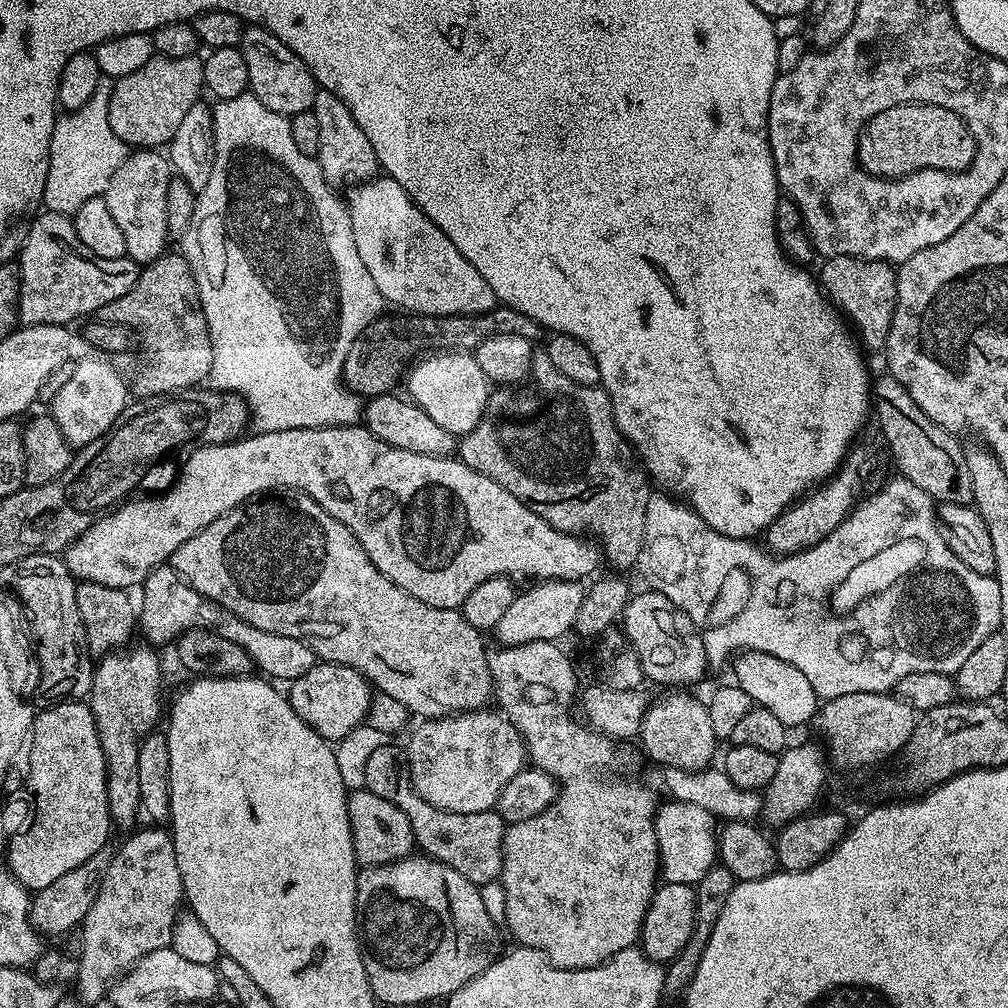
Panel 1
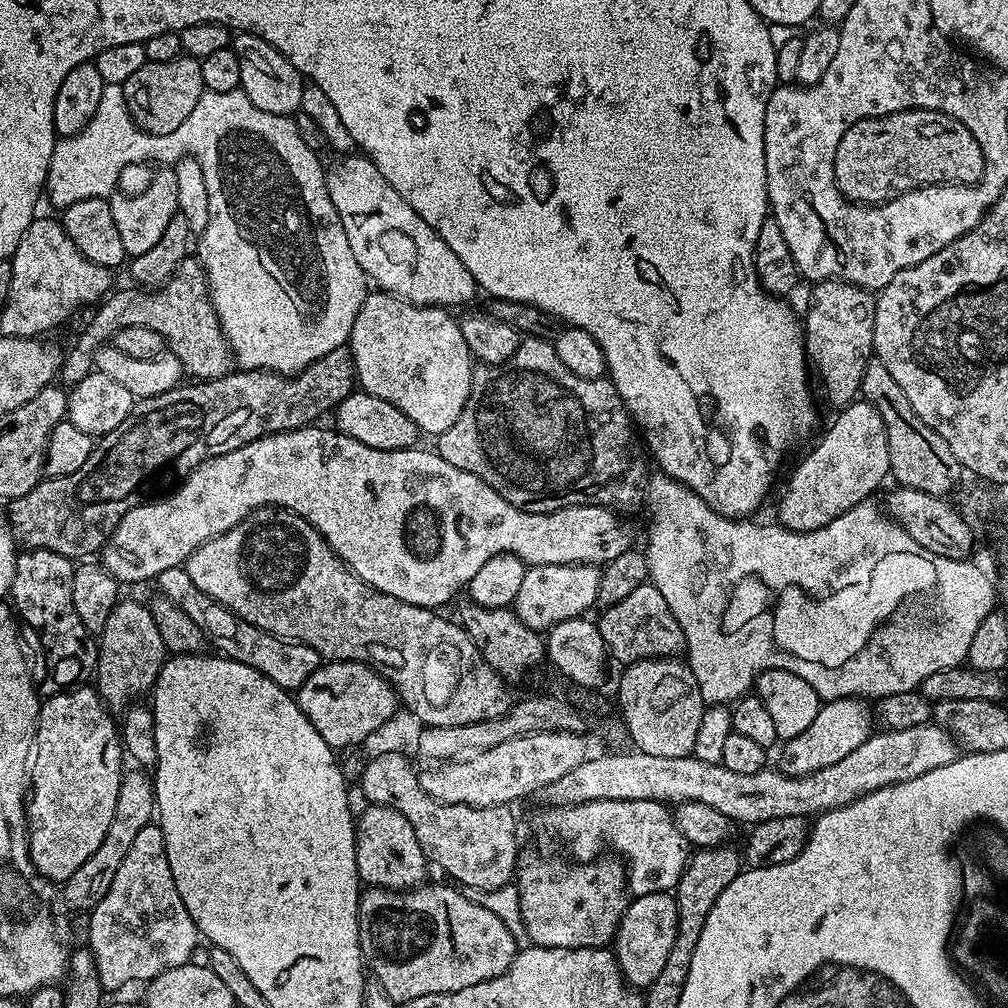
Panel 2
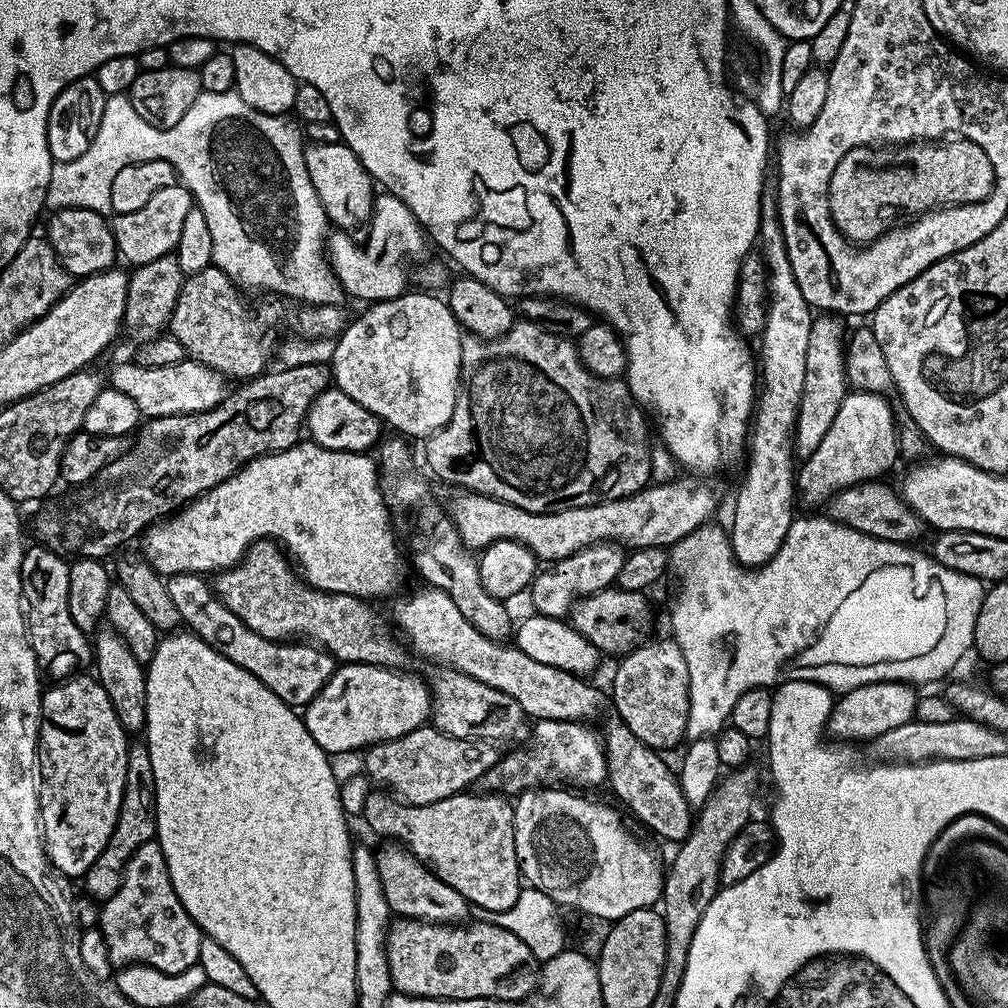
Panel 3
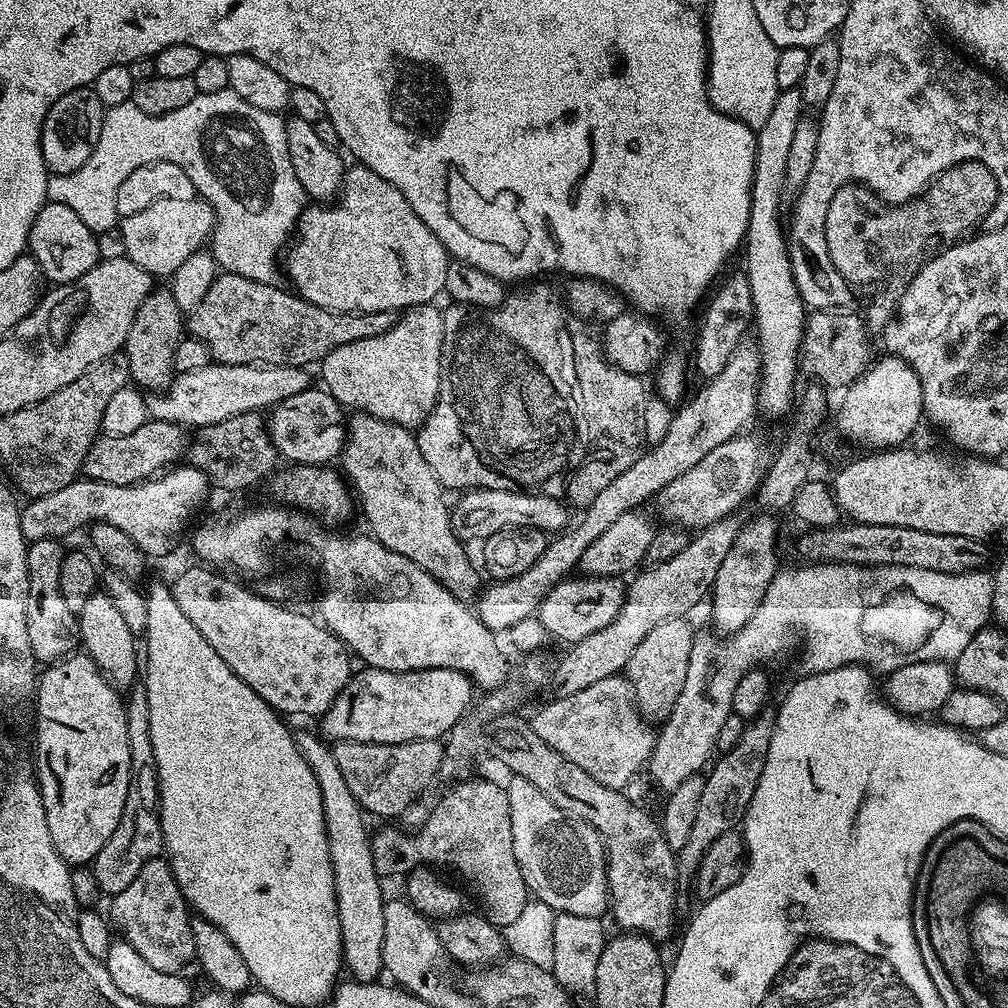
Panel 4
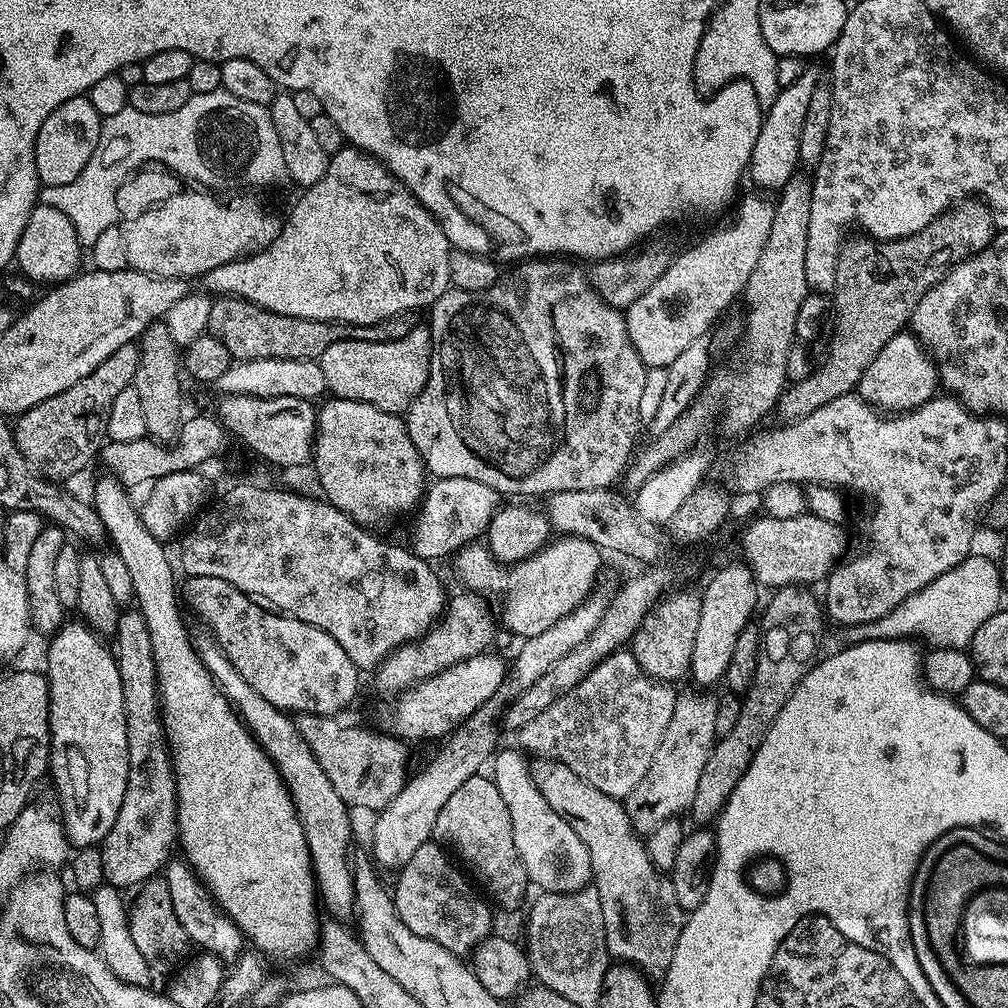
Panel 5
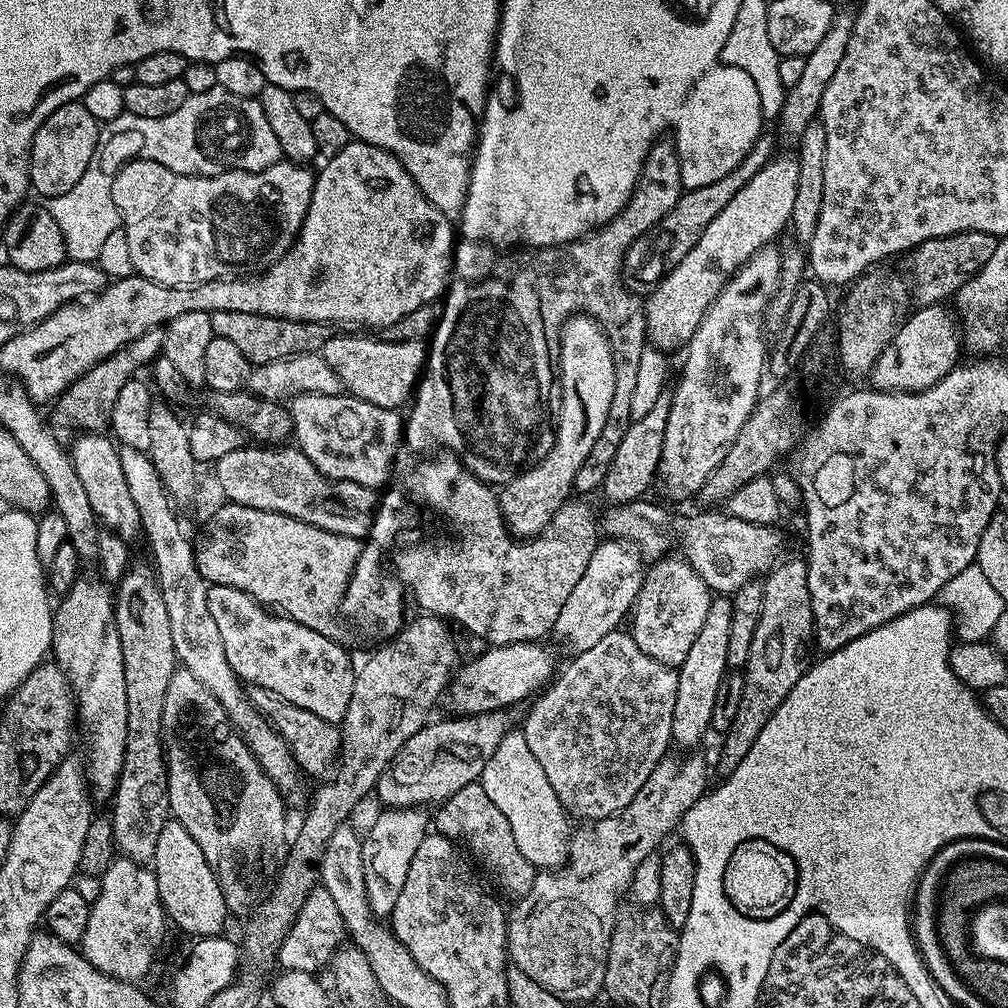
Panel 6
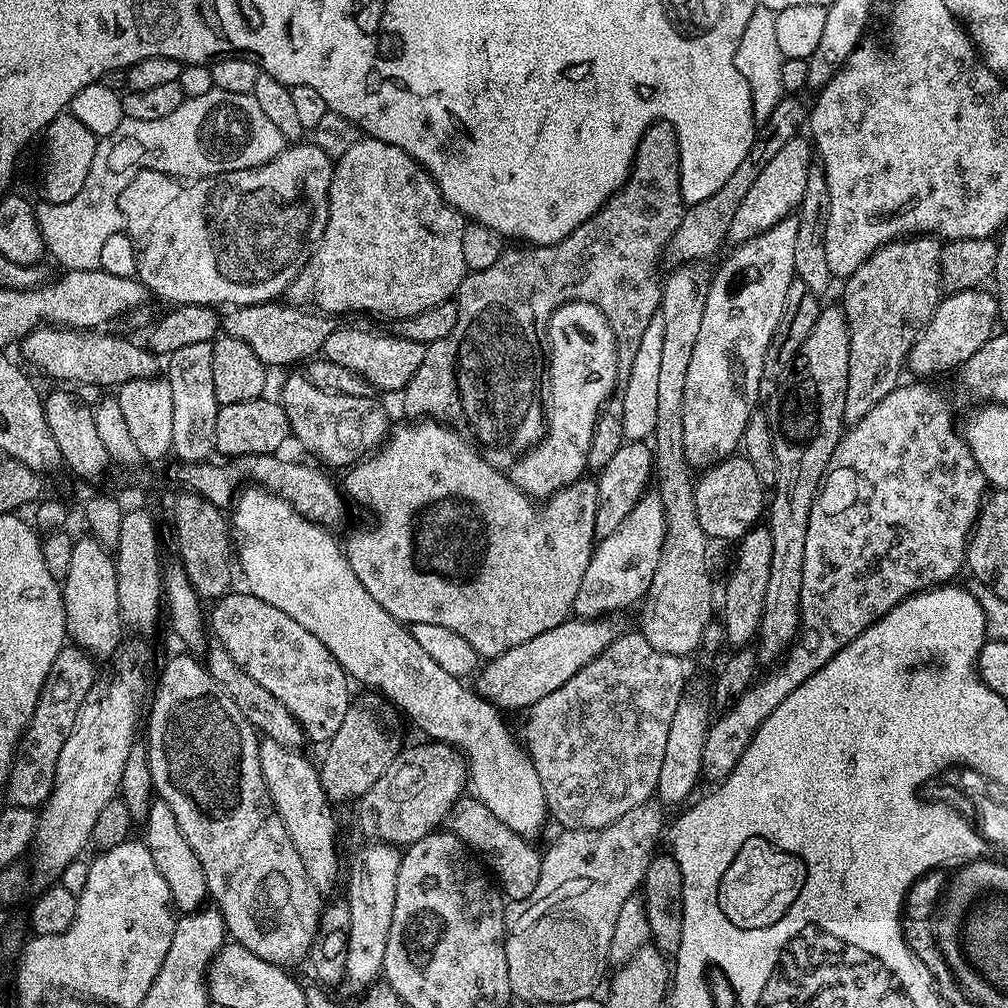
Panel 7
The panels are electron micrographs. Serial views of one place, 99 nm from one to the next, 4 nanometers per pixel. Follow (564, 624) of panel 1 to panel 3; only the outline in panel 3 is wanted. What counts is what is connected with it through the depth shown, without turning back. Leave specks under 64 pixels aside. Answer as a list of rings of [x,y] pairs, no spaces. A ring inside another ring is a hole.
[[[615,542],[591,544],[581,552],[570,554],[566,558],[549,563],[545,570],[537,571],[532,579],[530,589],[534,598],[537,613],[546,616],[567,617],[578,600],[590,594],[598,594],[602,590],[613,587],[618,578],[618,570],[622,570],[625,549]]]

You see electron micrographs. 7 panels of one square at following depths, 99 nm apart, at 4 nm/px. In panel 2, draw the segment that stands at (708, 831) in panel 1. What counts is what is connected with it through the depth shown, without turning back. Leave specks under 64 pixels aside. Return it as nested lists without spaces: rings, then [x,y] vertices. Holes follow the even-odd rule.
[[[595,800],[585,804],[567,804],[564,808],[548,806],[543,811],[540,816],[541,830],[550,839],[557,840],[573,856],[573,861],[591,864],[603,853],[600,851],[607,844],[617,848],[621,852],[619,855],[626,861],[628,890],[633,897],[655,892],[672,892],[676,883],[682,878],[685,866],[688,865],[690,855],[688,839],[678,830],[673,813],[656,800]]]

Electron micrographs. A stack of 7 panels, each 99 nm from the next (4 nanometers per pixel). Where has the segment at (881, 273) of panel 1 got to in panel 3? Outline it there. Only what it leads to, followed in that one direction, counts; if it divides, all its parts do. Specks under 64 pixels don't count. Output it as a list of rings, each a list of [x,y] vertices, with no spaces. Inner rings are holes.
[[[820,314],[812,322],[810,346],[806,346],[806,382],[796,423],[796,454],[800,458],[806,458],[818,450],[822,438],[826,438],[826,430],[830,430],[830,425],[850,391],[844,365],[846,331],[843,323],[845,321],[836,314]]]

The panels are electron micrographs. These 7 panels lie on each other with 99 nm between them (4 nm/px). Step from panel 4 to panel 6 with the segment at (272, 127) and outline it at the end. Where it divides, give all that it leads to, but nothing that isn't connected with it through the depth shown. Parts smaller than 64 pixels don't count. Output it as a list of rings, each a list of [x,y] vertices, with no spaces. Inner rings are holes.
[[[211,88],[206,90],[206,94],[189,94],[186,98],[186,102],[182,102],[182,106],[178,106],[178,110],[174,110],[174,114],[166,114],[166,118],[138,118],[134,114],[123,111],[120,116],[113,120],[107,121],[99,129],[99,136],[97,138],[97,145],[94,148],[94,154],[90,158],[90,164],[86,168],[86,172],[78,180],[76,186],[71,187],[66,194],[61,194],[58,197],[50,197],[46,200],[46,207],[50,218],[54,218],[54,222],[58,222],[58,230],[62,230],[62,238],[64,239],[64,245],[68,251],[67,259],[77,260],[78,262],[94,262],[98,258],[98,254],[107,236],[114,234],[116,228],[121,227],[122,221],[114,206],[114,202],[111,201],[111,184],[115,180],[115,176],[119,169],[127,164],[130,160],[136,159],[150,159],[154,162],[161,163],[162,166],[166,166],[175,173],[176,176],[217,176],[223,172],[237,171],[237,172],[261,172],[266,170],[270,166],[279,164],[282,159],[282,153],[278,146],[278,138],[274,138],[274,130],[270,130],[270,122],[266,122],[266,114],[262,114],[262,106],[259,99],[247,100],[246,98],[238,98],[234,94],[226,94],[226,90],[221,88]]]

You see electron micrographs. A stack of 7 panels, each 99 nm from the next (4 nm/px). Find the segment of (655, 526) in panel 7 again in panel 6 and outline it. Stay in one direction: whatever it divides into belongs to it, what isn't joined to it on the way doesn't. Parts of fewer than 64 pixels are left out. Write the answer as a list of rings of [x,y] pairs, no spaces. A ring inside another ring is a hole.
[[[611,538],[597,543],[582,578],[578,578],[574,590],[570,590],[570,598],[562,602],[562,610],[558,610],[558,622],[554,622],[551,635],[556,636],[568,654],[585,652],[590,650],[590,646],[602,642],[606,634],[617,631],[623,620],[625,623],[640,593],[645,571],[645,561],[631,544]]]

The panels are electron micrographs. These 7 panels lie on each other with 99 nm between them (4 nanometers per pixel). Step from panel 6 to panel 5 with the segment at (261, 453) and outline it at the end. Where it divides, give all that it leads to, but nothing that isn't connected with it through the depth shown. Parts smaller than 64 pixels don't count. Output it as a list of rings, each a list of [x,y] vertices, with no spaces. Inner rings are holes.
[[[474,478],[433,479],[411,517],[411,552],[429,562],[436,562],[439,556],[451,557],[466,544],[479,541],[487,533],[488,523],[501,504],[501,493],[490,486],[482,486],[482,482],[474,482]]]

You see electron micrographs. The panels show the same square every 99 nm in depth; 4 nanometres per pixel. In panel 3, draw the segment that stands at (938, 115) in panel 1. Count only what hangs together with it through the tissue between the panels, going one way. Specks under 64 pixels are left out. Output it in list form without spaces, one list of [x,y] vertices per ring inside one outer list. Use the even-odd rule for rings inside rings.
[[[948,138],[943,142],[913,142],[903,146],[865,146],[850,150],[842,162],[834,166],[834,174],[828,183],[828,205],[832,220],[845,240],[863,246],[889,231],[903,212],[923,214],[934,208],[982,202],[994,190],[995,181],[994,166],[990,166],[986,150],[963,138]]]

